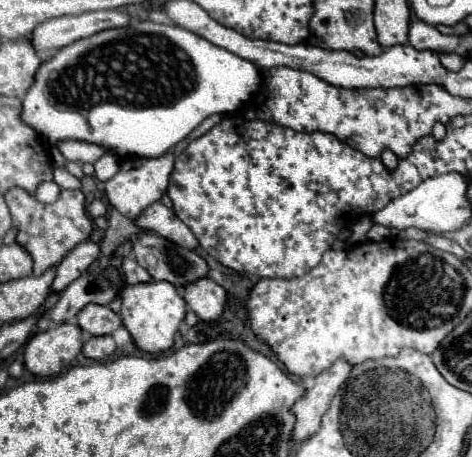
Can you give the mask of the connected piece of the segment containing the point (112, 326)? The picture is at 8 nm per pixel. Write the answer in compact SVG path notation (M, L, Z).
M90 304L86 306L86 310L78 314L78 326L94 336L104 336L104 334L112 334L114 330L118 330L122 326L122 320L108 306Z

